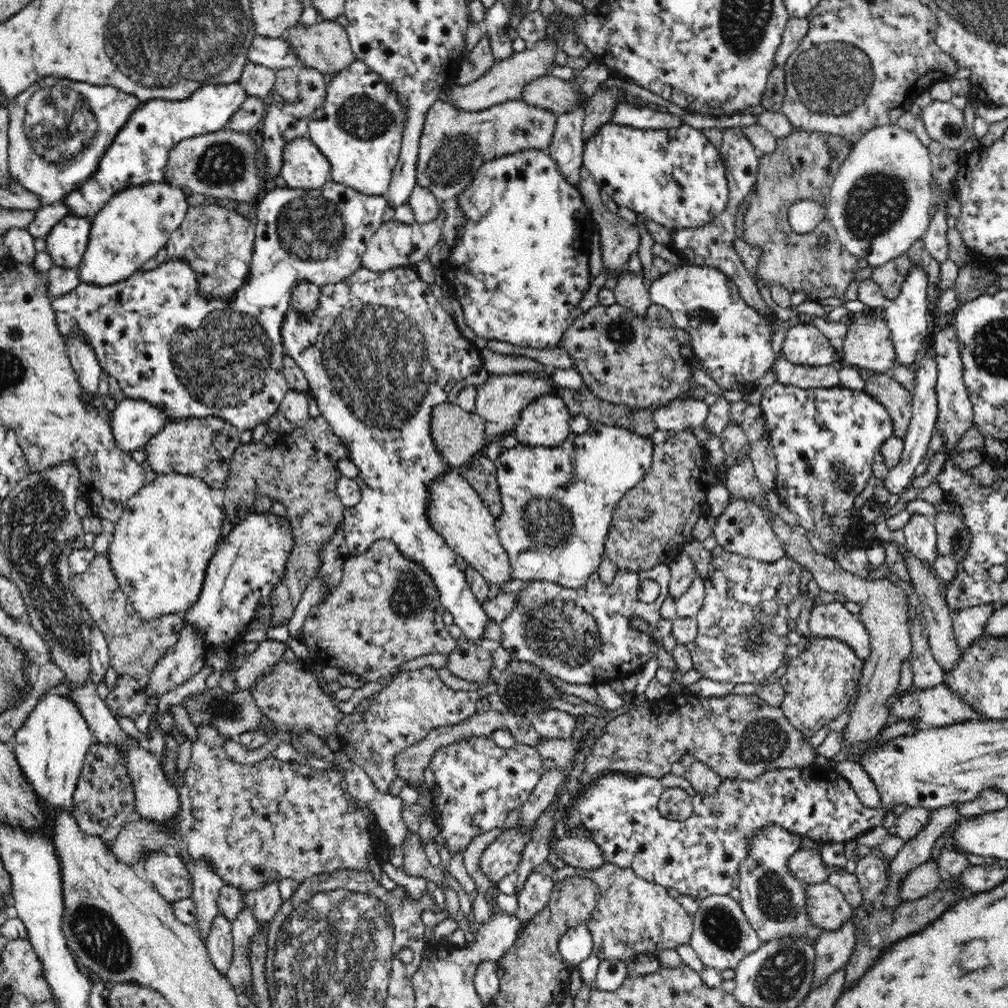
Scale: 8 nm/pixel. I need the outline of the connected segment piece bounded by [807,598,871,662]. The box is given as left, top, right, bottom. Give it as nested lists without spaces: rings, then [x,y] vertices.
[[[830,598],[817,601],[811,609],[808,626],[813,636],[840,639],[852,647],[856,657],[867,661],[871,653],[871,636],[864,623],[846,607]]]

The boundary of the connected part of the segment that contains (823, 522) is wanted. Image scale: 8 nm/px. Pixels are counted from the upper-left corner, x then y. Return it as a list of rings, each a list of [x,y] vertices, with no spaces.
[[[776,381],[768,386],[760,398],[765,430],[770,437],[777,458],[777,475],[773,490],[794,512],[802,531],[822,531],[834,516],[851,510],[854,498],[862,492],[866,480],[872,476],[872,456],[880,446],[892,438],[892,420],[878,400],[865,390],[842,386],[804,390],[799,386],[783,385]]]

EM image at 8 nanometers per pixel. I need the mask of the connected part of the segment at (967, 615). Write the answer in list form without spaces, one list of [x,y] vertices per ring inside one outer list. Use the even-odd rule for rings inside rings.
[[[988,603],[951,613],[954,639],[960,654],[967,651],[972,642],[980,637],[992,612],[1001,607],[1000,603]]]

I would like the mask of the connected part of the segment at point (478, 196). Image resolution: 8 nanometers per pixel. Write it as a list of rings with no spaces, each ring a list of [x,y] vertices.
[[[530,149],[523,150],[514,154],[502,155],[500,158],[494,157],[485,162],[474,175],[471,183],[466,190],[454,202],[465,210],[467,221],[465,227],[461,230],[461,239],[451,250],[449,259],[444,261],[442,270],[444,270],[443,284],[447,285],[452,293],[458,297],[458,302],[462,305],[464,317],[468,327],[478,335],[487,339],[488,342],[496,340],[519,347],[530,347],[536,349],[554,348],[559,345],[564,332],[572,325],[579,313],[579,303],[591,286],[591,278],[588,267],[589,240],[594,232],[594,220],[578,188],[570,185],[566,177],[560,173],[556,167],[556,161],[545,151]]]

